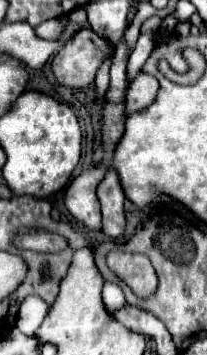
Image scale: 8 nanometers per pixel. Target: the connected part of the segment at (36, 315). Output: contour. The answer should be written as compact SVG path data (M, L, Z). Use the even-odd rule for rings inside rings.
M28 296L22 304L20 304L20 312L18 312L18 320L16 326L26 334L26 336L36 336L38 326L42 324L44 316L48 314L46 302L42 302L42 298L38 296Z

